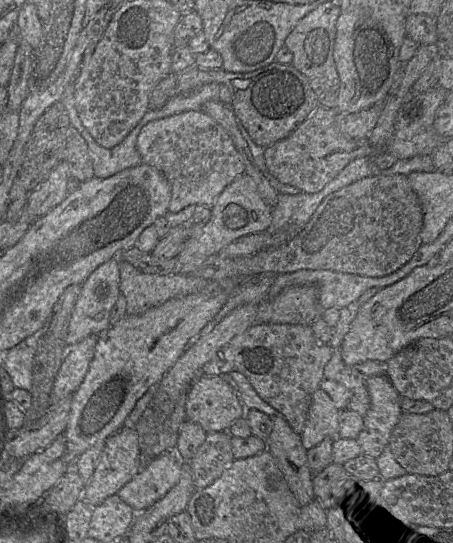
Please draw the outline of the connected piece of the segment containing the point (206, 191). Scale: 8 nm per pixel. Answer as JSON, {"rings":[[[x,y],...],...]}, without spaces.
{"rings":[[[189,110],[147,123],[136,143],[141,163],[160,171],[171,186],[168,211],[177,213],[189,205],[211,208],[222,190],[244,173],[241,155],[230,135],[201,110]]]}

